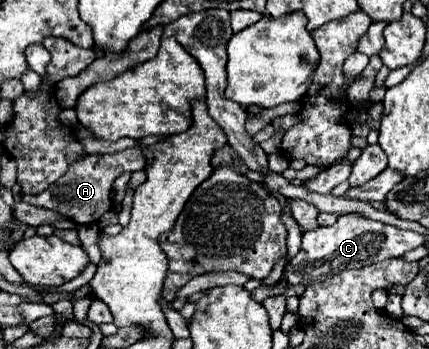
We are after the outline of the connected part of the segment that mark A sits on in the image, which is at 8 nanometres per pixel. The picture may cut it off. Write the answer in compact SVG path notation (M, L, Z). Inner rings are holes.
M130 147L130 149L118 151L114 155L82 155L80 161L74 161L70 165L70 169L54 185L50 185L44 193L22 195L22 201L36 205L36 207L52 209L58 215L72 219L80 225L92 225L92 223L98 223L106 211L112 209L110 189L112 189L114 179L120 177L122 173L140 171L144 167L146 167L146 157L140 147Z

